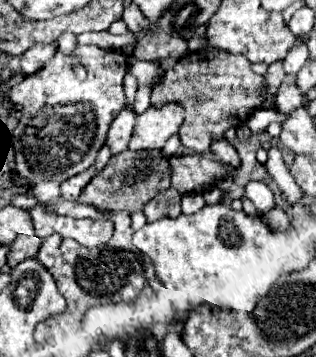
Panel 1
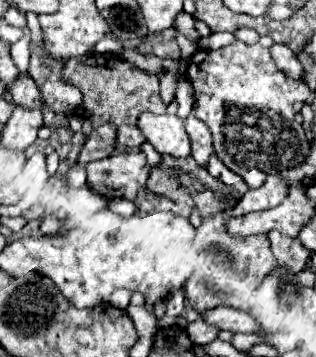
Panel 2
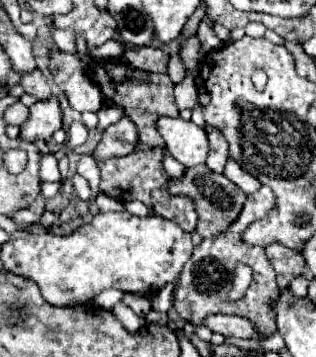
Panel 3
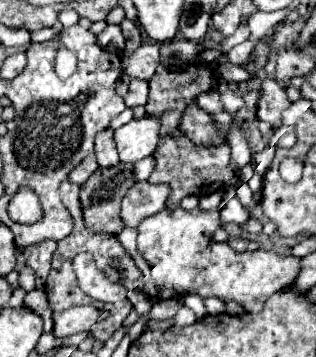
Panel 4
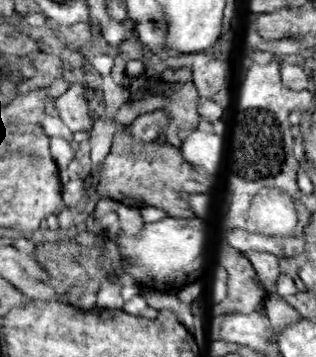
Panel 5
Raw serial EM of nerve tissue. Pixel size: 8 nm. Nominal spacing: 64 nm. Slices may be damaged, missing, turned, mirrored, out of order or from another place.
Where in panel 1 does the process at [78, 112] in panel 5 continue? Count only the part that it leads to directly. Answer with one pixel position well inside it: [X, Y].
[298, 135]

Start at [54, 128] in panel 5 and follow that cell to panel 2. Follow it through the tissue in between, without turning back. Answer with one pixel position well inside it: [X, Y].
[1, 111]

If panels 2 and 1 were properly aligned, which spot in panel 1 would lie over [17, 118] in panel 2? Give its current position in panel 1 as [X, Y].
[299, 118]

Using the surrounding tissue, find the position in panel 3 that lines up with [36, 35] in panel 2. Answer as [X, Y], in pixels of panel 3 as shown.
[49, 34]

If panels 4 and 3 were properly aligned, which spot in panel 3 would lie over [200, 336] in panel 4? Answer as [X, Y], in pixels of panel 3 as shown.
[105, 327]

